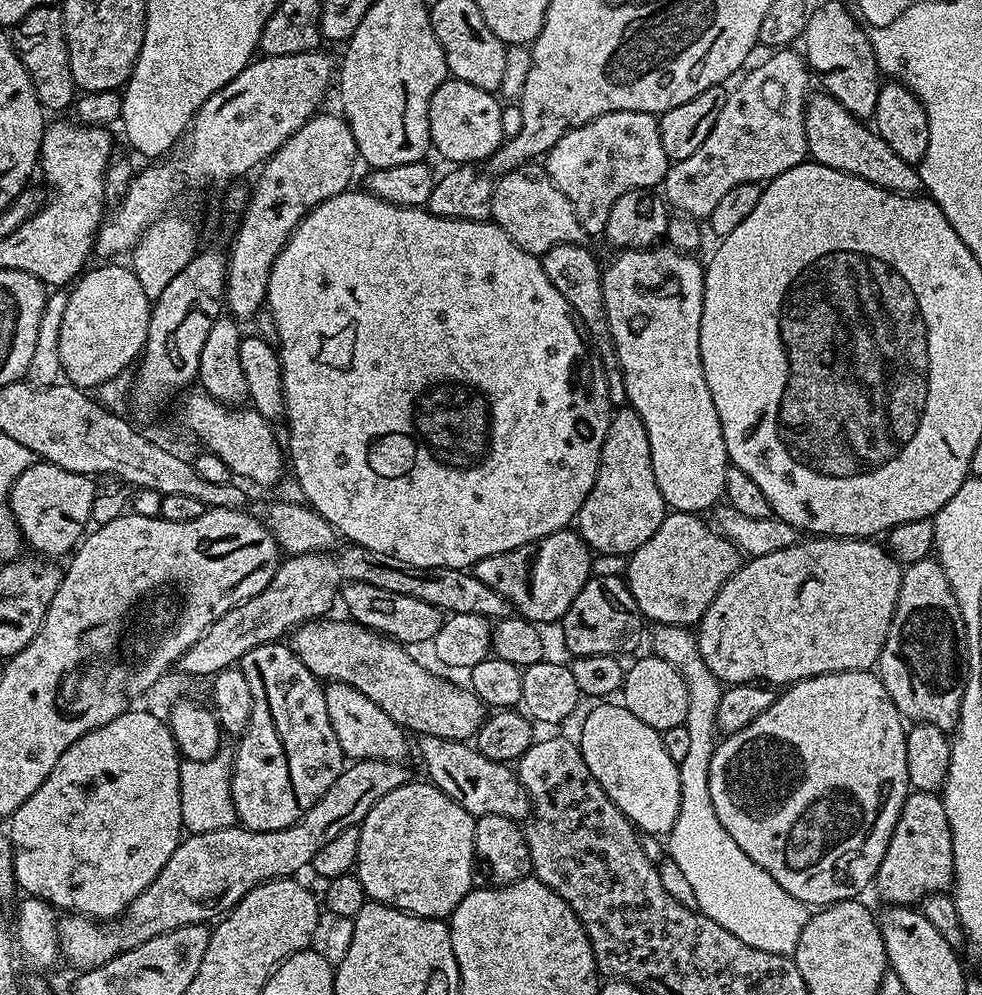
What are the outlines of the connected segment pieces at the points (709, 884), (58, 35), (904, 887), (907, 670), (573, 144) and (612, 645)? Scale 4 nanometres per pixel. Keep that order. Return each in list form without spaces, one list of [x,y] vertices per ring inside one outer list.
[[[652,624],[650,628],[650,636],[652,632],[652,648],[651,655],[662,658],[666,662],[670,662],[670,666],[674,666],[674,670],[678,670],[678,674],[682,674],[682,678],[686,682],[686,694],[690,694],[690,706],[686,706],[686,718],[684,725],[686,731],[690,734],[690,747],[686,753],[686,759],[679,764],[680,773],[678,774],[678,782],[682,782],[682,802],[678,808],[678,818],[672,831],[667,833],[668,840],[667,855],[678,866],[678,870],[682,870],[683,876],[690,881],[690,887],[694,890],[694,895],[698,897],[698,909],[704,915],[709,916],[714,922],[718,922],[718,926],[722,926],[722,930],[730,930],[730,934],[734,934],[734,938],[742,938],[742,942],[746,942],[746,946],[754,946],[754,950],[766,950],[770,954],[782,954],[783,956],[792,956],[795,947],[798,946],[799,935],[802,934],[803,926],[810,917],[809,905],[804,904],[798,898],[794,898],[794,894],[786,894],[786,890],[782,890],[782,886],[778,886],[778,882],[774,882],[774,878],[770,878],[770,874],[766,874],[766,870],[762,870],[762,866],[758,866],[752,859],[746,855],[738,846],[738,842],[734,842],[734,838],[730,838],[730,834],[726,834],[726,826],[722,826],[722,822],[718,822],[718,814],[714,811],[714,801],[710,798],[710,762],[712,755],[716,752],[718,743],[718,729],[716,719],[718,718],[718,702],[722,702],[722,694],[725,685],[721,684],[720,679],[714,674],[710,674],[710,666],[706,666],[706,662],[700,653],[700,642],[697,633],[688,626],[674,626],[673,624]]]
[[[51,3],[30,10],[20,19],[20,23],[11,29],[10,39],[22,66],[30,74],[30,82],[38,94],[38,102],[52,114],[60,114],[63,108],[71,109],[78,95],[74,74],[70,74],[70,54],[66,46],[64,33],[64,13]]]
[[[909,791],[890,846],[886,846],[886,854],[876,871],[874,889],[885,900],[885,905],[916,906],[930,894],[948,892],[955,879],[952,831],[943,799],[934,792]]]
[[[929,558],[914,562],[903,569],[903,574],[890,630],[886,634],[886,642],[878,661],[878,675],[905,721],[933,724],[942,731],[951,733],[960,721],[960,707],[966,683],[964,619],[939,560]]]
[[[618,110],[610,114],[602,114],[586,126],[578,126],[570,130],[546,153],[546,167],[554,186],[570,198],[570,206],[574,206],[574,214],[578,214],[578,222],[582,222],[585,237],[603,237],[606,222],[610,218],[610,210],[614,210],[614,202],[622,198],[630,190],[646,188],[656,190],[663,185],[664,176],[670,167],[668,155],[662,147],[659,119],[651,112],[635,112],[634,110]]]
[[[593,575],[578,590],[578,598],[570,602],[562,621],[564,644],[573,657],[590,654],[606,654],[619,657],[620,652],[632,652],[640,644],[640,635],[645,635],[646,621],[638,610],[638,602],[630,594],[627,583],[616,576]]]

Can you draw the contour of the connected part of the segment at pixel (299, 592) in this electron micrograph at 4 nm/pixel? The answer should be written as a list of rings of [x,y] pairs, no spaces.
[[[349,543],[344,547],[348,548],[341,552],[288,556],[277,568],[274,578],[270,578],[266,590],[222,614],[222,618],[211,624],[202,638],[198,638],[198,642],[180,656],[178,668],[192,676],[211,678],[217,672],[239,665],[240,659],[254,650],[254,646],[283,641],[300,625],[323,617],[327,613],[324,611],[332,603],[337,603],[340,590],[347,583],[366,582],[370,586],[382,586],[382,590],[394,590],[394,594],[410,594],[414,598],[422,598],[422,602],[430,602],[430,606],[445,614],[482,614],[492,622],[509,615],[508,600],[502,598],[498,590],[490,590],[486,582],[478,582],[476,575],[464,568],[407,564],[390,554],[378,554],[378,550],[363,548],[361,544]]]

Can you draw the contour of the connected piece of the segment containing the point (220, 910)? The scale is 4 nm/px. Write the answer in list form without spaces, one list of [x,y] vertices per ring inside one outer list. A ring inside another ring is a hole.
[[[395,760],[349,763],[334,786],[330,786],[330,790],[306,810],[302,819],[282,830],[255,832],[243,826],[233,826],[185,835],[174,854],[170,854],[170,862],[162,866],[158,878],[154,878],[154,882],[130,902],[124,915],[107,922],[79,914],[61,915],[56,925],[61,957],[69,960],[76,970],[97,968],[113,960],[120,952],[150,942],[150,938],[158,934],[223,917],[247,892],[254,890],[254,886],[265,884],[267,880],[295,877],[298,870],[311,865],[314,854],[318,854],[326,842],[342,834],[342,830],[359,826],[374,802],[386,798],[390,790],[398,790],[398,786],[409,783],[410,776],[404,766]]]

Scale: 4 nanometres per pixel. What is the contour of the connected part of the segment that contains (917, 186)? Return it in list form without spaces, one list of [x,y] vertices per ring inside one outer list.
[[[827,94],[819,95],[809,95],[804,106],[808,155],[815,163],[842,170],[851,176],[861,176],[871,184],[891,192],[916,194],[921,191],[920,174],[913,165],[902,162],[902,158],[898,158],[898,154],[894,154],[894,150],[886,146],[882,137],[865,121],[850,114],[850,110],[842,106],[842,102]]]

